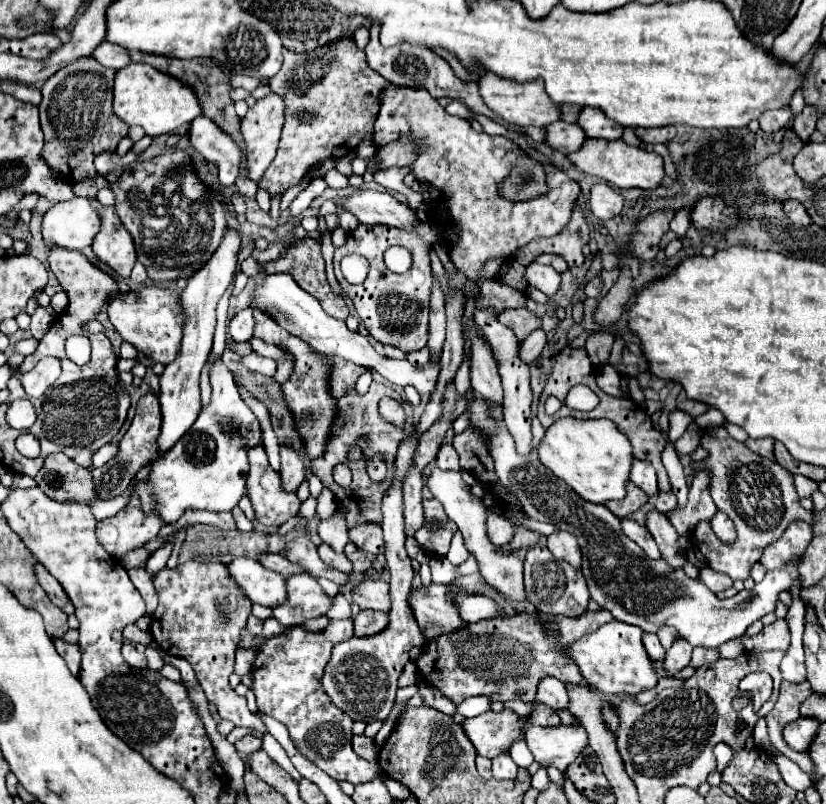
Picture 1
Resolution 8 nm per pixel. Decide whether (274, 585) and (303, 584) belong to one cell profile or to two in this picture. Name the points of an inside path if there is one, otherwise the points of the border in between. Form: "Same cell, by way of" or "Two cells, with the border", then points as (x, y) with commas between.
Two cells, with the border (272, 608), (278, 606), (280, 603), (283, 603), (283, 600), (286, 600), (287, 591), (285, 586), (285, 578)

